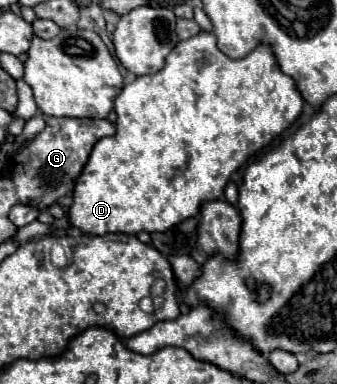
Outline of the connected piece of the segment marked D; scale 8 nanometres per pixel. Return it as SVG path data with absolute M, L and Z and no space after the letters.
M201 31L197 37L179 41L177 47L173 49L173 53L169 53L165 67L153 75L141 75L137 77L133 83L125 85L123 91L117 95L115 99L115 111L117 111L117 133L111 139L101 139L95 143L89 161L85 163L81 175L75 179L75 189L73 189L73 203L69 207L69 223L73 227L77 227L81 233L85 235L105 235L109 231L121 231L121 233L131 233L137 235L139 231L149 231L149 233L163 233L179 223L183 223L189 217L197 217L201 213L201 205L205 201L217 201L223 197L225 193L225 185L231 177L233 171L237 171L241 165L247 163L249 157L253 157L257 151L261 151L263 147L271 145L273 139L277 139L301 113L303 107L303 99L297 93L297 87L293 83L293 79L285 73L281 73L273 53L269 47L259 45L253 53L249 53L243 59L229 59L225 57L219 49L217 49L217 39L213 33L205 33Z

